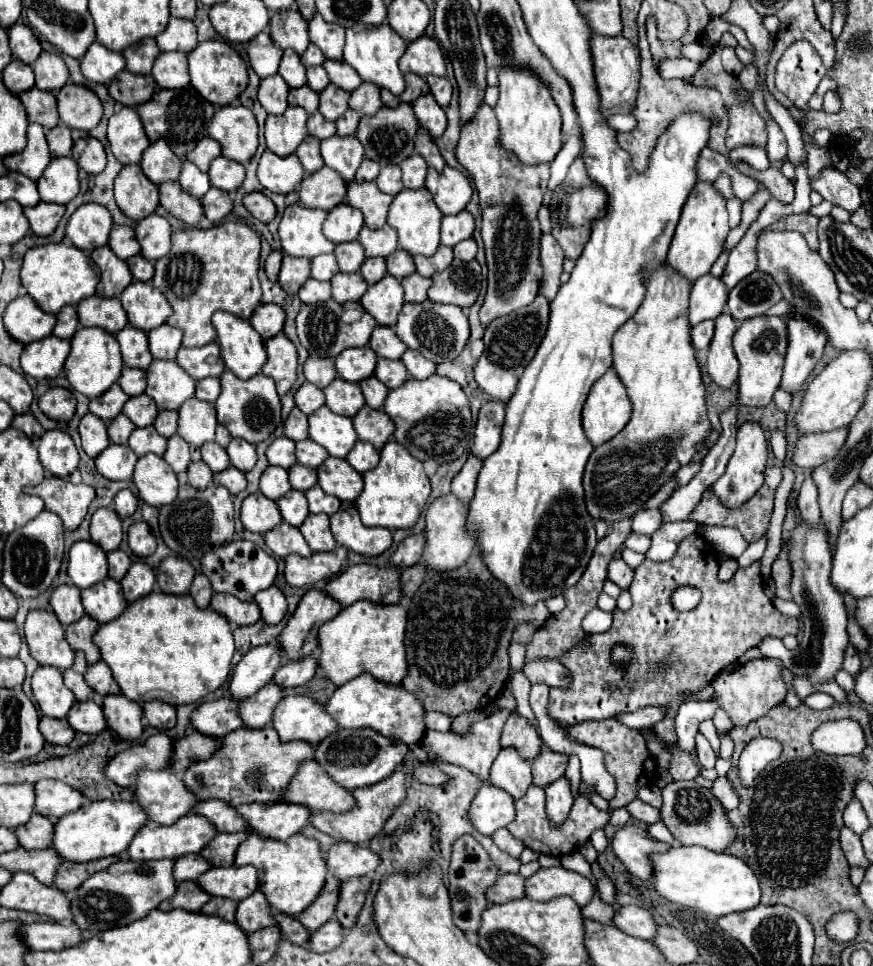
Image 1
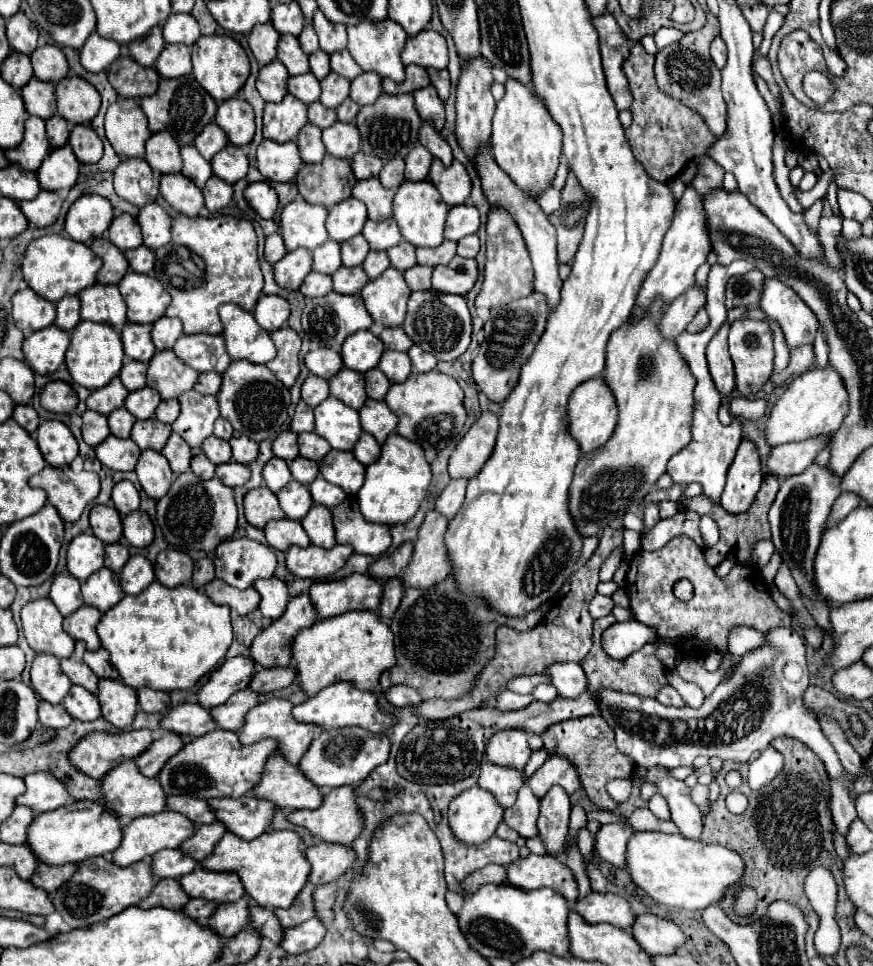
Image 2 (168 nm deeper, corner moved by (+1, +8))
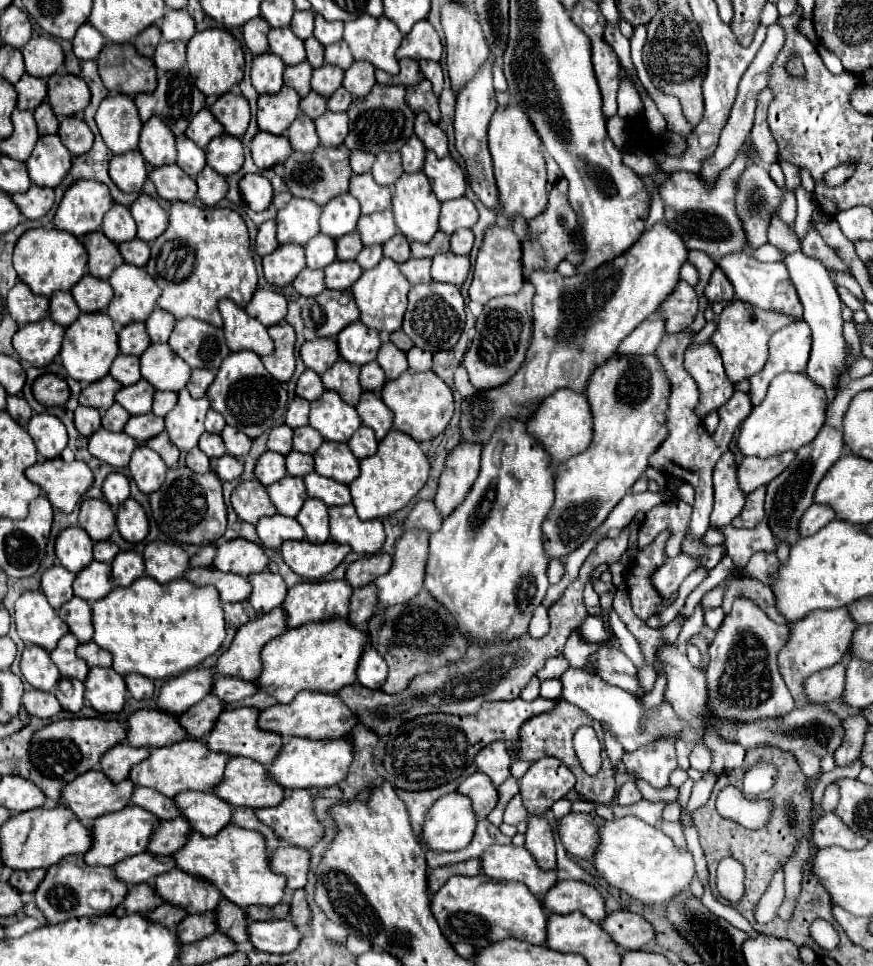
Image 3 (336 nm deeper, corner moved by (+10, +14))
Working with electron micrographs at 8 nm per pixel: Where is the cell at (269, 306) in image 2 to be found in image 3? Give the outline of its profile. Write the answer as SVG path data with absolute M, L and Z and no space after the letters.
M258 288L246 306L246 312L264 326L274 326L286 316L286 298L276 290Z

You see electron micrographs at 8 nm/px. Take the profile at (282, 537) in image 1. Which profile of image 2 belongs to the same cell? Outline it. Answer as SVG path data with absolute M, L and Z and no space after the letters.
M283 518L283 520L271 520L265 526L265 538L269 546L273 544L287 544L287 546L277 546L275 550L289 550L291 546L309 546L309 536L305 534L303 526L295 520Z

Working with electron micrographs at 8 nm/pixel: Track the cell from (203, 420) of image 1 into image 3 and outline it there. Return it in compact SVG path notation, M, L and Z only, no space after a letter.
M186 388L178 392L178 404L170 414L164 416L166 432L180 450L190 450L198 444L200 434L204 432L204 416L208 412L208 398L192 398Z

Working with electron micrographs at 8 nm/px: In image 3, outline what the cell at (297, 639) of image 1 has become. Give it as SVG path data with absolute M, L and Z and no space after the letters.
M282 606L242 624L230 648L218 658L216 672L224 676L240 676L244 680L258 680L258 674L262 674L262 646L280 636L284 630L286 612Z

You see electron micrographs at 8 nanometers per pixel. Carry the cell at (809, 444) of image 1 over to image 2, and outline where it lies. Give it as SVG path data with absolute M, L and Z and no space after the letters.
M817 436L817 440L803 440L799 444L783 444L773 448L767 458L767 472L763 476L787 478L803 472L813 464L819 450L827 444L829 436Z

